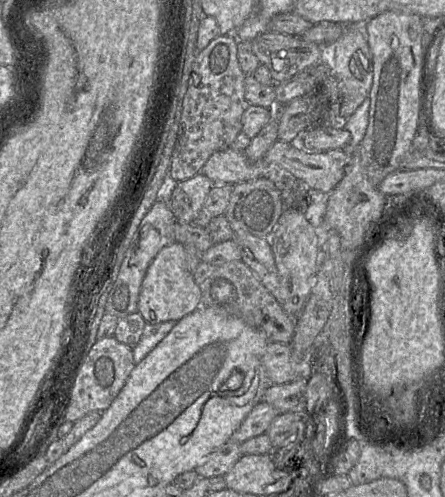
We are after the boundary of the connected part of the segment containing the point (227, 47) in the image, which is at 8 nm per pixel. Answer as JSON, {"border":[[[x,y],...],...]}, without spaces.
{"border":[[[233,34],[220,35],[198,54],[192,65],[183,100],[180,132],[170,164],[170,176],[176,182],[190,179],[198,174],[212,154],[228,149],[242,131],[242,115],[250,104],[245,99],[246,74],[239,65],[238,43]]]}

